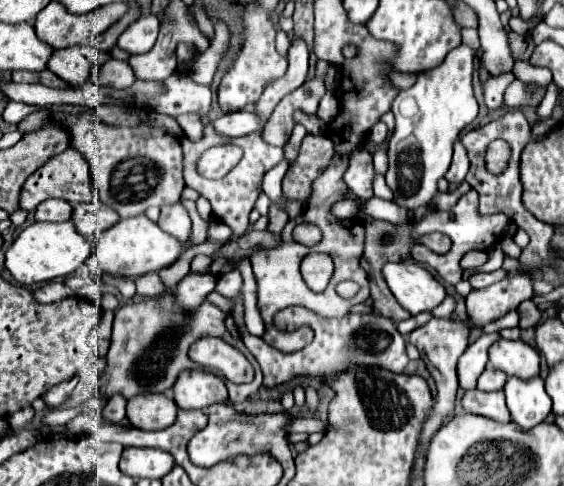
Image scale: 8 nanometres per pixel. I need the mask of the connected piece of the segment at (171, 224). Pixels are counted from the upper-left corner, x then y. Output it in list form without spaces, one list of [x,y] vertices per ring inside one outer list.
[[[176,202],[172,206],[162,206],[158,226],[162,226],[168,234],[172,234],[182,244],[186,244],[186,240],[190,236],[190,216],[180,202]]]

